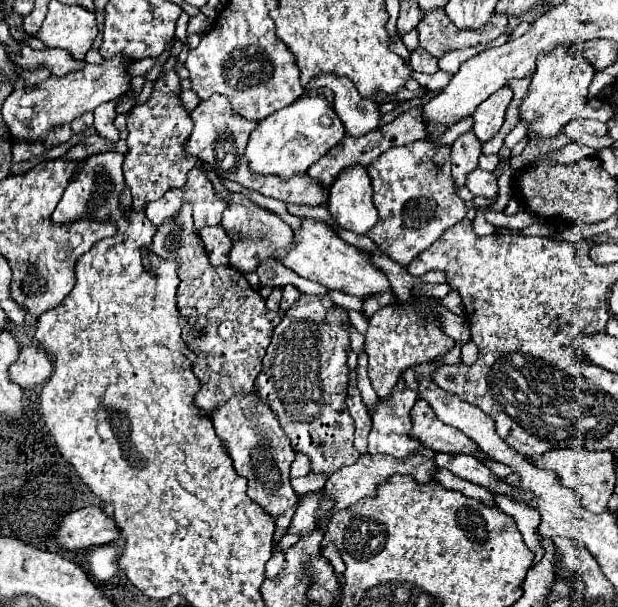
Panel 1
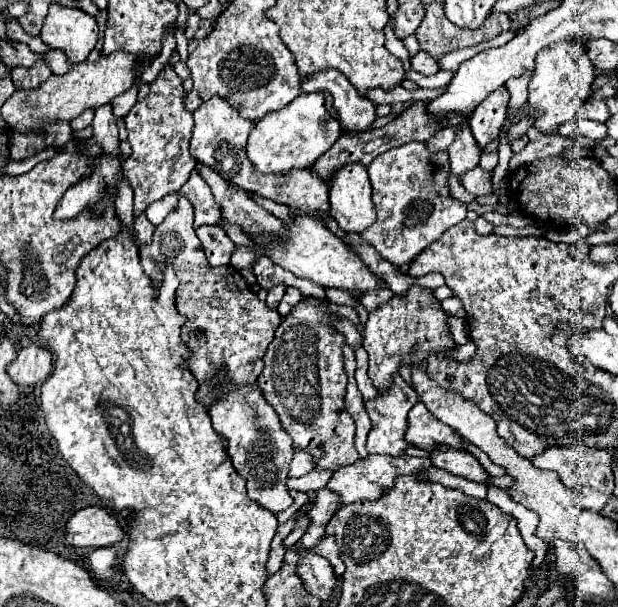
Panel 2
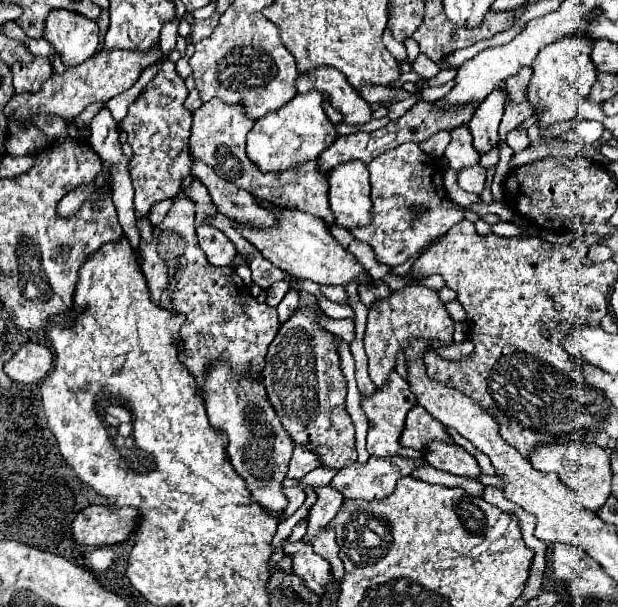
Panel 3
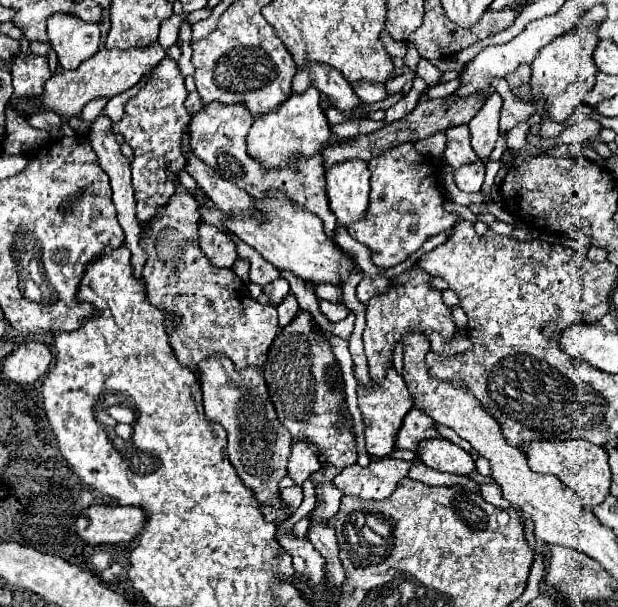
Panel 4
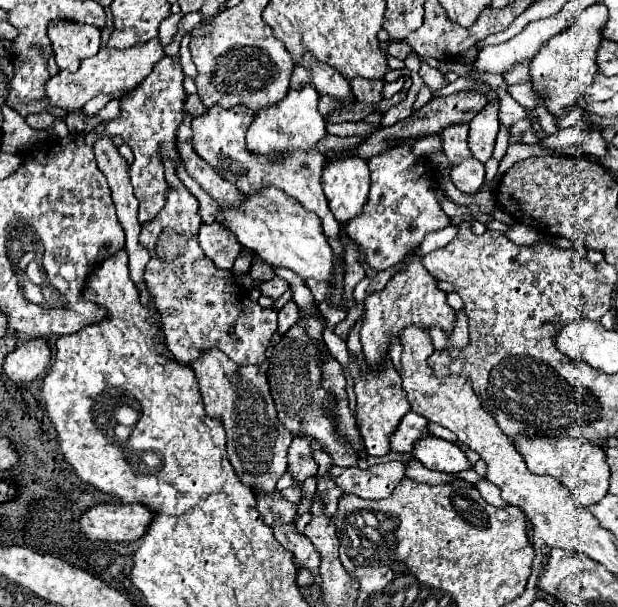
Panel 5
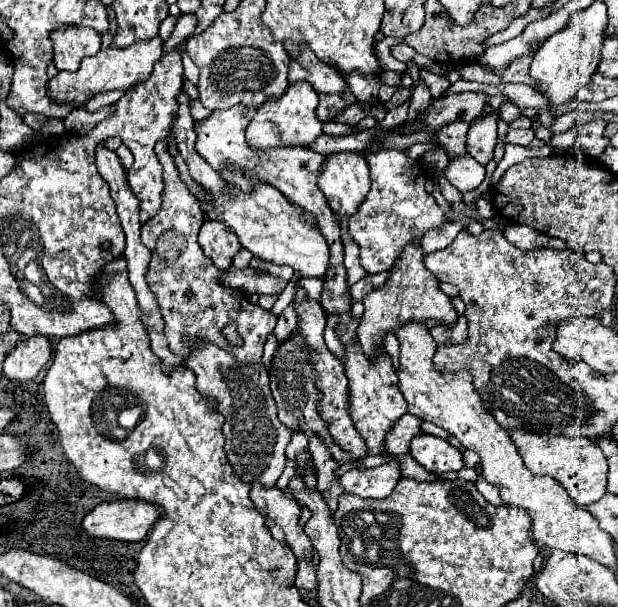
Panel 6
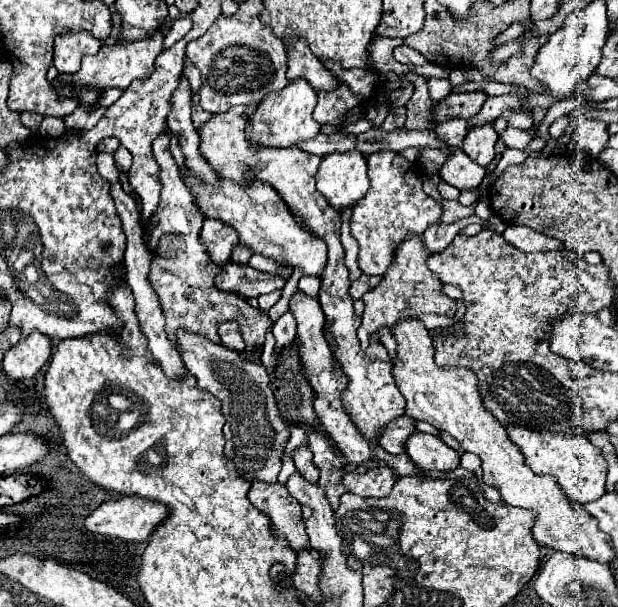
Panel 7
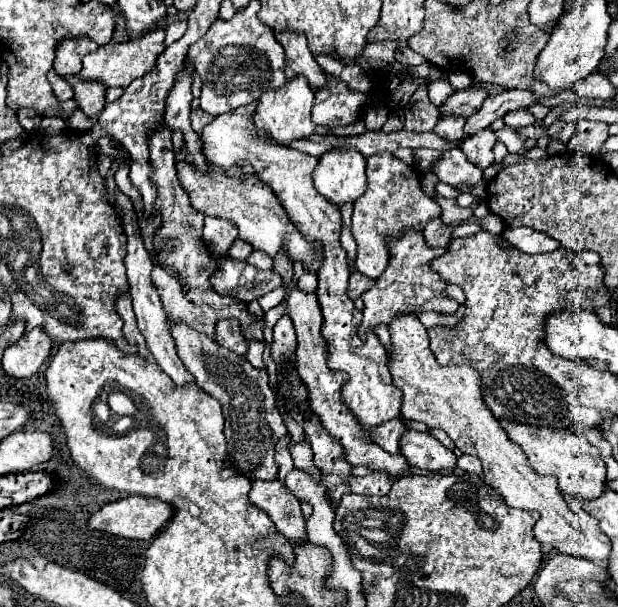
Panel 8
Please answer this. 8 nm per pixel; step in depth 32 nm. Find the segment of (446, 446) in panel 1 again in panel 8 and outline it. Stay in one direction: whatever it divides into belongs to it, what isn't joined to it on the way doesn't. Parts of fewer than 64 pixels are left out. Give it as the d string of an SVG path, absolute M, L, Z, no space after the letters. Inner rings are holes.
M394 418L394 420L384 422L382 426L374 428L372 440L374 440L380 448L384 448L386 452L390 452L390 454L400 454L400 452L398 452L398 442L402 440L402 434L406 434L406 430L410 430L408 424L406 424L406 420L404 420L404 418Z

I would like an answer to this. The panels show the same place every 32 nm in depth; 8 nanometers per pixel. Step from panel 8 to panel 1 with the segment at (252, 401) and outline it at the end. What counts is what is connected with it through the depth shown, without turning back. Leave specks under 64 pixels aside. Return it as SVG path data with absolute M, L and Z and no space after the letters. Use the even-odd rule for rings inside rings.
M242 392L238 396L230 398L228 404L220 406L212 414L212 424L214 424L214 430L216 430L218 438L224 440L226 452L234 460L236 472L248 480L248 496L254 502L258 502L272 518L278 518L280 514L284 514L288 508L292 508L298 502L298 496L296 496L296 492L290 484L290 464L294 460L294 450L290 448L290 440L282 432L282 428L278 424L278 418L272 414L272 410L268 406L260 404L254 392Z

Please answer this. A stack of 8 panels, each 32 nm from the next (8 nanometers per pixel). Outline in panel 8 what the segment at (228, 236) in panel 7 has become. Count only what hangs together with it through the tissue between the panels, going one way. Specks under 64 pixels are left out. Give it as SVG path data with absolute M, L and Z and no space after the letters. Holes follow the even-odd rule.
M206 218L202 240L208 244L208 250L214 260L222 260L228 256L230 246L238 238L238 230L234 224L220 218Z

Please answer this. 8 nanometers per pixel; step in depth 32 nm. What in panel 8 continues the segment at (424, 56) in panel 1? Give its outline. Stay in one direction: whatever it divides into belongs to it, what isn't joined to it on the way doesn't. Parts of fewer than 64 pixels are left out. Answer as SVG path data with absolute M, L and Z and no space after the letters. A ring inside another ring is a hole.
M430 80L428 82L428 96L434 106L440 106L452 94L452 86L448 80Z

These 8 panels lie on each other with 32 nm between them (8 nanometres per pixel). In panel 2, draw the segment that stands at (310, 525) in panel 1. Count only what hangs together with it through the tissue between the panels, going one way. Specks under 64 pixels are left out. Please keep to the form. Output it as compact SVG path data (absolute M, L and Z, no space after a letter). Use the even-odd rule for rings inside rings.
M304 502L304 506L298 510L298 518L296 518L296 524L294 524L294 528L304 528L304 530L308 530L310 528L310 510L312 510L312 506L314 506L314 502Z

